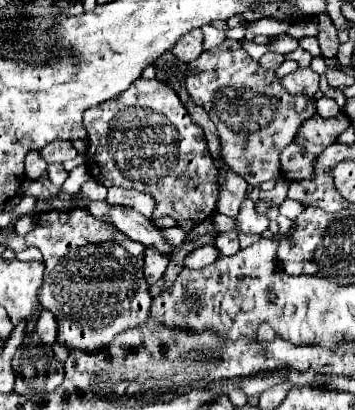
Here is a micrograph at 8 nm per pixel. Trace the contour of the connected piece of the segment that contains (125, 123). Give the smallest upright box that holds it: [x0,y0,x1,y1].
[83,78,219,220]

